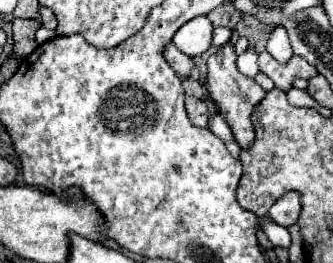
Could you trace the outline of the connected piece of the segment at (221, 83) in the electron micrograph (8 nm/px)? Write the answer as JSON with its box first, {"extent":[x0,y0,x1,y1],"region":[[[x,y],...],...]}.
{"extent":[208,41,266,149],"region":[[[228,41],[224,43],[210,59],[208,59],[208,91],[210,91],[210,97],[216,99],[216,103],[220,105],[220,111],[222,115],[228,119],[228,125],[230,129],[234,131],[234,137],[238,141],[238,145],[242,149],[248,149],[254,141],[254,127],[252,127],[252,113],[254,113],[254,107],[264,99],[266,91],[250,77],[242,75],[238,69],[236,69],[236,51],[234,51],[234,45]]]}

